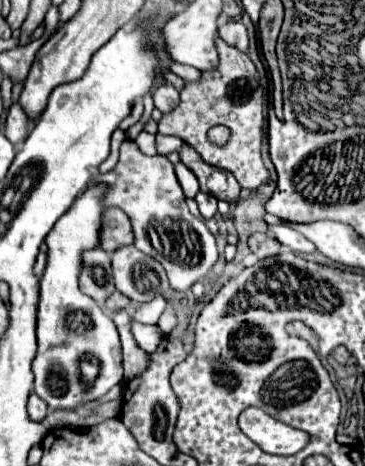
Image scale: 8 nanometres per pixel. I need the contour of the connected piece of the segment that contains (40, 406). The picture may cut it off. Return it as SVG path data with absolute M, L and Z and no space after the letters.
M31 394L29 402L27 402L27 412L29 412L31 420L43 422L43 418L47 416L47 404L37 394Z

